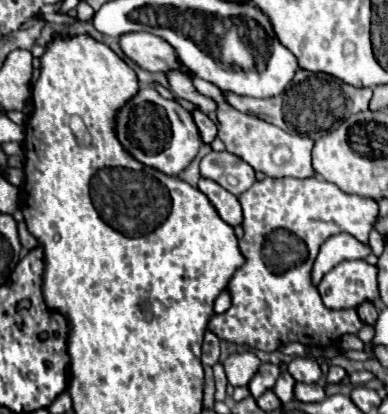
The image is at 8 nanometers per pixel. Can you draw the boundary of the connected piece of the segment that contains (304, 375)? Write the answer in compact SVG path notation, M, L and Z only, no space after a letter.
M292 358L292 362L288 364L288 372L292 374L292 378L296 382L304 382L304 384L314 384L320 380L322 372L316 360L312 358Z

